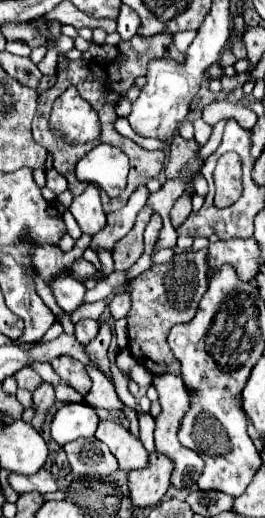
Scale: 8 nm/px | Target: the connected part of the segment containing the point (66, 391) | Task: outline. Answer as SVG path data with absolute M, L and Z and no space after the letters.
M58 377L56 379L50 379L50 383L54 385L56 389L56 399L60 403L72 403L72 401L82 401L84 397L80 393L76 393L68 383L62 383Z

